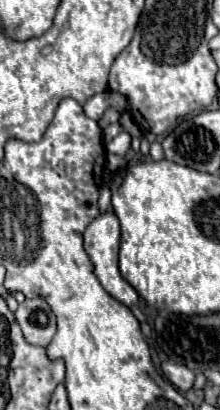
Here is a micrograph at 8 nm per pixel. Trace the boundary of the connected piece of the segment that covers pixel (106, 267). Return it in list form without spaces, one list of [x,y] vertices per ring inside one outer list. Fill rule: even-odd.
[[[113,210],[101,212],[85,230],[85,252],[91,256],[95,274],[103,288],[125,306],[137,304],[139,296],[119,272],[121,228]]]

